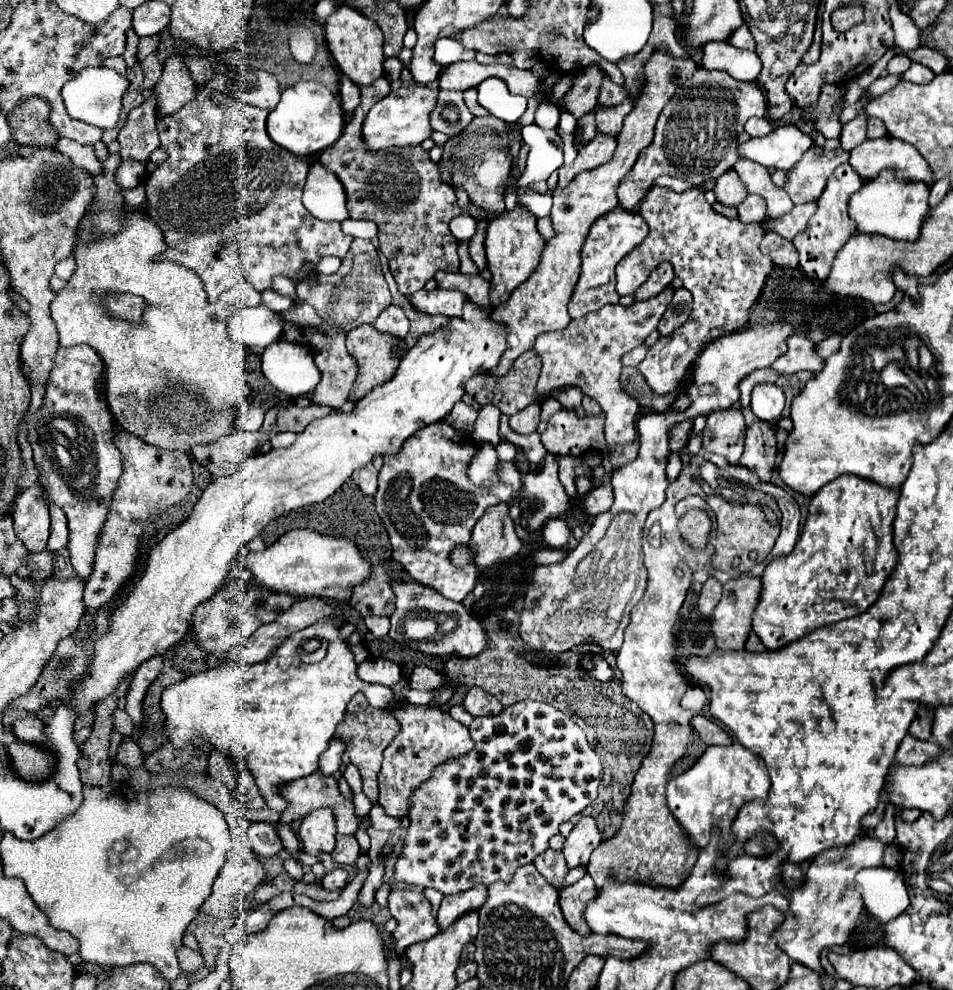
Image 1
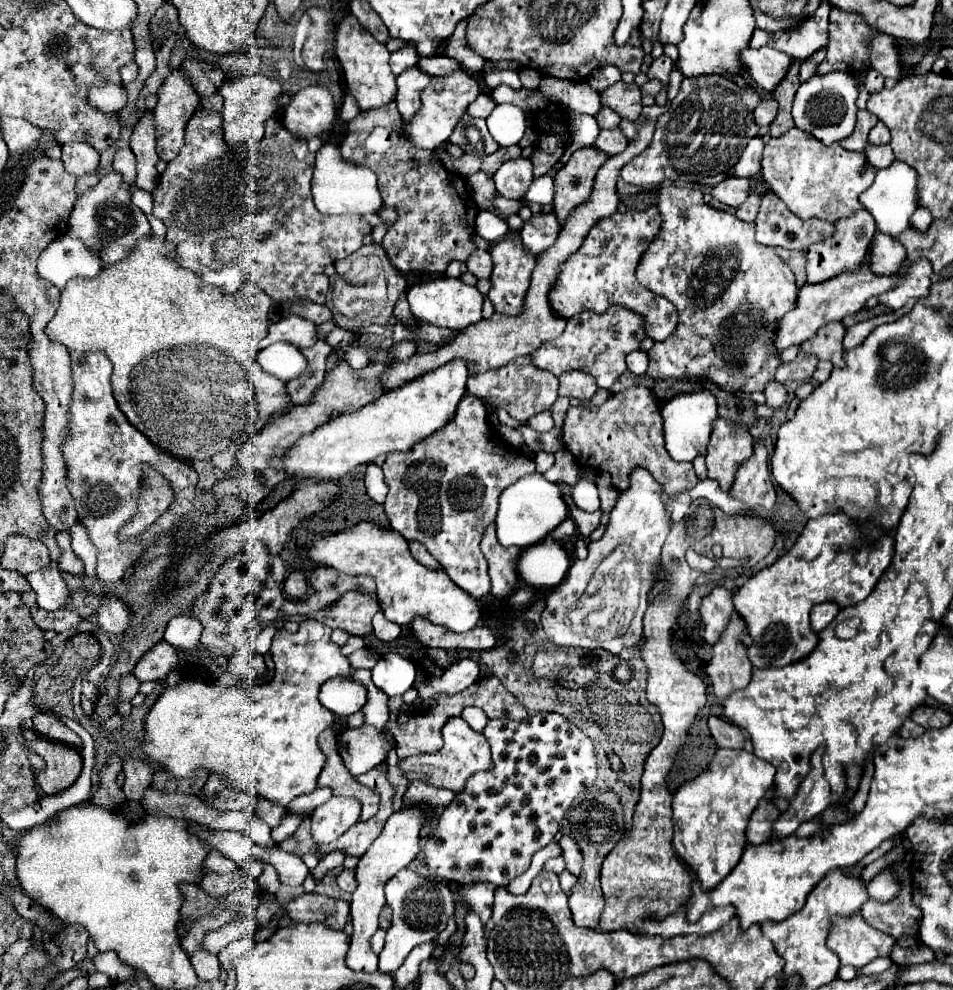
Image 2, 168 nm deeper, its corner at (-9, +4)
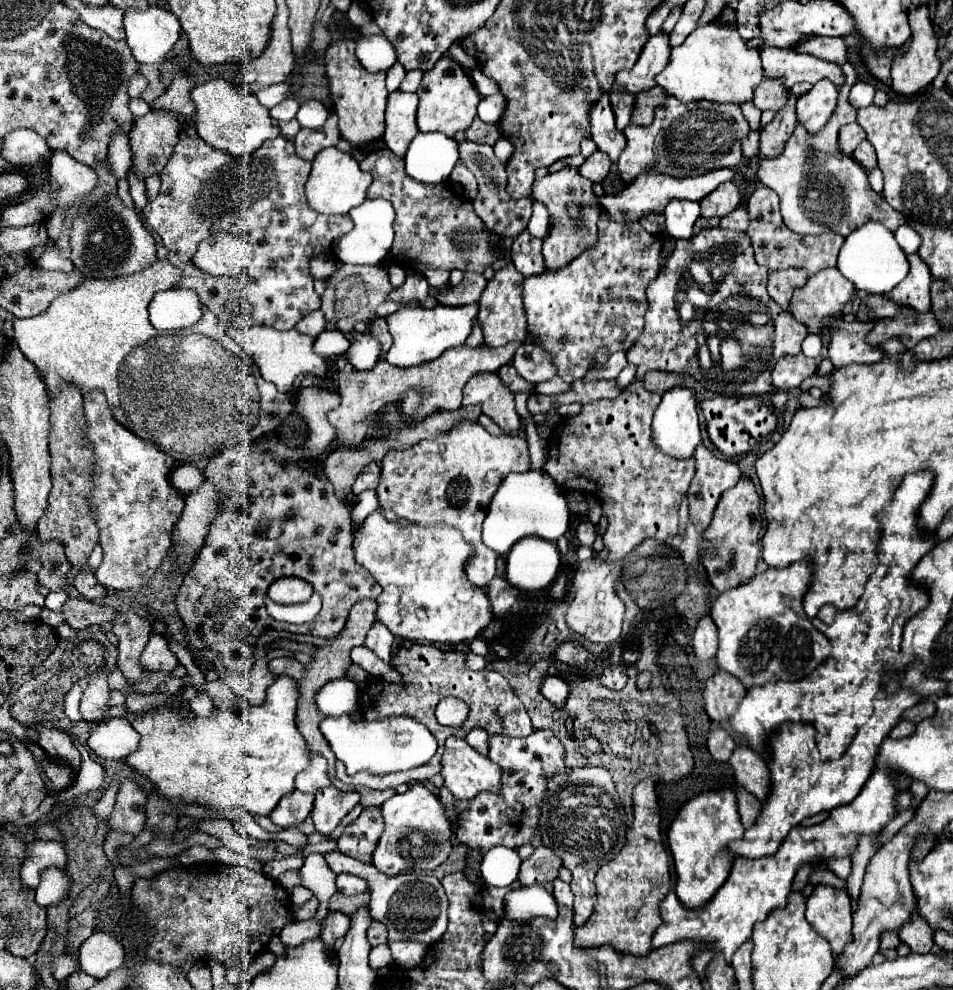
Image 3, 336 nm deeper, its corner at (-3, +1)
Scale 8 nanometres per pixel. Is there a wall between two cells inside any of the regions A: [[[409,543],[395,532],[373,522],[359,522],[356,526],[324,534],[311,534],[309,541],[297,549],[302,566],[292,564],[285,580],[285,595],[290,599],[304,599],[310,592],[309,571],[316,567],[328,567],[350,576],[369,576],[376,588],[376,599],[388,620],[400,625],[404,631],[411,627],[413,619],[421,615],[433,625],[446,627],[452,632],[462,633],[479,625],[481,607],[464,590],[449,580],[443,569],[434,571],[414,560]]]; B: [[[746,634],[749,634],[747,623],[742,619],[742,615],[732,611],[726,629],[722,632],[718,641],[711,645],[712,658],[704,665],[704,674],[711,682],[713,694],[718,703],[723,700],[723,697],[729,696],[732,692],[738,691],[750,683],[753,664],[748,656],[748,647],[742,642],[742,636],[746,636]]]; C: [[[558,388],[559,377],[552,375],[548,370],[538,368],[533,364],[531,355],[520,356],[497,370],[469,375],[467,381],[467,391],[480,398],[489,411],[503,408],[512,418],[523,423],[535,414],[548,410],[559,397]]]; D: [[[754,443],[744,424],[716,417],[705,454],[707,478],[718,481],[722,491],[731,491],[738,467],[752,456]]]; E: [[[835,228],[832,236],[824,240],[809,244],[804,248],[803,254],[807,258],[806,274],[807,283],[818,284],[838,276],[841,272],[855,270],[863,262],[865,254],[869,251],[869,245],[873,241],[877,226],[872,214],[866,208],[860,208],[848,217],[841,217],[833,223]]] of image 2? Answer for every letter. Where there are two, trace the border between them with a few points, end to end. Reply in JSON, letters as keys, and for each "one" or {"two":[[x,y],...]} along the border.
{"A":"one","B":"one","C":"one","D":"one","E":"one"}

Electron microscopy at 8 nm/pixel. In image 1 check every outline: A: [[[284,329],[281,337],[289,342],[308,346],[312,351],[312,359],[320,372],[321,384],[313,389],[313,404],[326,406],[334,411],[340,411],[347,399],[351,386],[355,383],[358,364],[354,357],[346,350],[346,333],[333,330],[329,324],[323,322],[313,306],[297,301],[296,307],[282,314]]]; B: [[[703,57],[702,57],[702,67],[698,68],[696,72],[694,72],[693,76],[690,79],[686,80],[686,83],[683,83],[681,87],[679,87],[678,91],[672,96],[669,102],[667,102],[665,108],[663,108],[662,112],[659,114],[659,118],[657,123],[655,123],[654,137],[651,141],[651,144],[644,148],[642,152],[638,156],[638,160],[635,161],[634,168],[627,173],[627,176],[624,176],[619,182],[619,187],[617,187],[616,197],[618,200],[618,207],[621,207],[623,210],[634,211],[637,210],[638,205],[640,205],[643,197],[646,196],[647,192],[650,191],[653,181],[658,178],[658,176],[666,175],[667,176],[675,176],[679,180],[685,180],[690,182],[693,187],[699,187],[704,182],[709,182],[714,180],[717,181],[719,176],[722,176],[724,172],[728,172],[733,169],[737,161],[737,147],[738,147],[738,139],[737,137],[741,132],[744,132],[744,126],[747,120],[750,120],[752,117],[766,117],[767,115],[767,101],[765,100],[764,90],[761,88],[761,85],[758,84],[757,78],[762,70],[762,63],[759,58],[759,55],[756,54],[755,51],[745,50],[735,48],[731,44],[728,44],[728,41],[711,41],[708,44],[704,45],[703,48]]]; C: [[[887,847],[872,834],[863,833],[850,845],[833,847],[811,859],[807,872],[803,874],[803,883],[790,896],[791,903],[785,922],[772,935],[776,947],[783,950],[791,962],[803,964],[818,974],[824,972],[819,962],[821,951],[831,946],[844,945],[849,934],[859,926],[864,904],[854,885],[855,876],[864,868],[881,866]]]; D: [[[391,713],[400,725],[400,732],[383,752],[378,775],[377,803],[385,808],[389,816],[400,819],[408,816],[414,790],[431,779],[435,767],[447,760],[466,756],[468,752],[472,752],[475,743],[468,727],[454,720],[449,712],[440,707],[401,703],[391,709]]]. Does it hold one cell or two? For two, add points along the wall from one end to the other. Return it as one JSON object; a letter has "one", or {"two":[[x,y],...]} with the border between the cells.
{"A":"one","B":{"two":[[702,67],[711,70],[724,70],[742,81],[755,81]]},"C":"one","D":"one"}

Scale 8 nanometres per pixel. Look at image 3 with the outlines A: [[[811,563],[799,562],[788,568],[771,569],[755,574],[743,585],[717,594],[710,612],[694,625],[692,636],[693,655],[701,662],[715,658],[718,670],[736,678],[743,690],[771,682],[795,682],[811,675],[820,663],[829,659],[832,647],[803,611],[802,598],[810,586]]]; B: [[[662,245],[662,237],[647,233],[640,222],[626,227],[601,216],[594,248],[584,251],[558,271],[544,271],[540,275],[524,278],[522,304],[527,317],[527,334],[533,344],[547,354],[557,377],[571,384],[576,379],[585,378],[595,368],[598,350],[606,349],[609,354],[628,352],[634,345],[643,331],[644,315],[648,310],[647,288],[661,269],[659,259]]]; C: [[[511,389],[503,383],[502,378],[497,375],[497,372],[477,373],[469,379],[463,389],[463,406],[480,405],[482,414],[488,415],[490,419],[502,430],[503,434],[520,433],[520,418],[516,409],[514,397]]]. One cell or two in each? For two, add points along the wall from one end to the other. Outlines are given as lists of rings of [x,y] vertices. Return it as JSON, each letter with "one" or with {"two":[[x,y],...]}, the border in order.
{"A":{"two":[[709,613],[709,617],[717,628],[718,645],[715,657]]},"B":"one","C":"one"}

